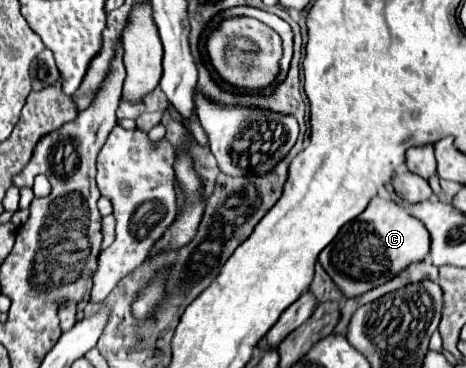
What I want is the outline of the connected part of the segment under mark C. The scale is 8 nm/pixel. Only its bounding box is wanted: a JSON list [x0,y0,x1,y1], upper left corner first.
[319,197,429,297]

